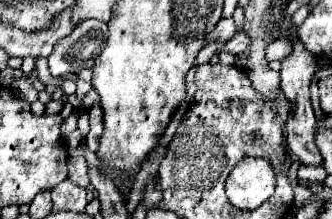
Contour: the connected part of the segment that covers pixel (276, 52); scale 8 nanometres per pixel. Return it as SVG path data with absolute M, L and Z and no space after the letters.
M278 38L273 40L266 48L265 58L267 61L283 60L291 53L292 47L288 39Z

